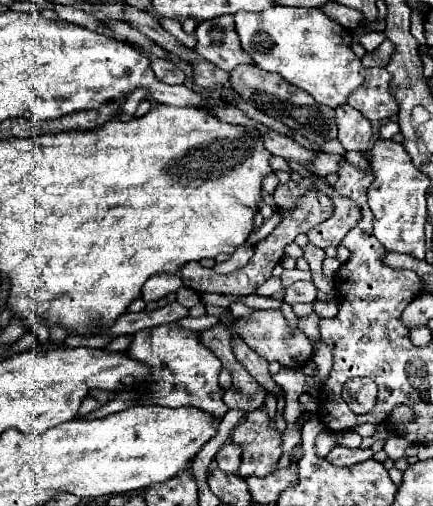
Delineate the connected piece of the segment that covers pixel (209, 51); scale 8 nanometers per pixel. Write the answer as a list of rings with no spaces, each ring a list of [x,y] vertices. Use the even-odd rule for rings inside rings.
[[[217,16],[215,20],[199,22],[195,38],[195,52],[225,72],[231,72],[231,68],[235,68],[237,64],[251,62],[247,52],[241,50],[233,16]]]

